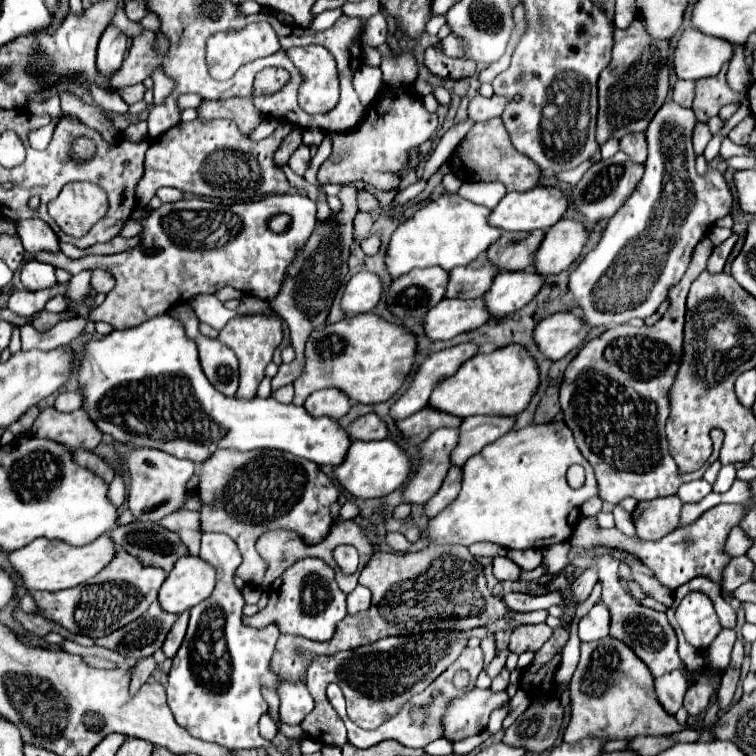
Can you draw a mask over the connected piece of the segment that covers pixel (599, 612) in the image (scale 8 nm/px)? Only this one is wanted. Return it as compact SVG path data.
M594 604L594 608L580 620L578 636L582 642L594 642L610 632L610 612L604 604Z

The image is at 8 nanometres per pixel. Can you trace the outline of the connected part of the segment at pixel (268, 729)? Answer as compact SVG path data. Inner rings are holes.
M264 714L264 716L260 718L260 734L262 734L266 740L272 740L272 738L276 736L276 732L278 732L276 724L270 720L268 714Z

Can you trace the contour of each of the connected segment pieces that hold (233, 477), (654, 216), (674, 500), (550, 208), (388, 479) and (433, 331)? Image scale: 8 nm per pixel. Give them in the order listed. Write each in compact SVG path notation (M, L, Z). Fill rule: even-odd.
M218 450L210 460L204 460L200 468L196 470L200 482L198 482L198 498L202 502L200 508L200 532L224 532L228 534L242 552L242 564L236 570L236 576L240 576L246 584L260 586L266 562L256 552L256 540L268 532L286 528L296 532L306 544L318 544L326 538L326 534L332 528L332 516L330 516L330 504L338 500L340 490L336 484L318 468L318 464L310 460L302 460L294 454L286 454L280 450L250 450L250 452L238 452L238 450Z
M666 100L646 130L646 142L648 160L644 164L644 176L638 182L634 194L610 218L596 248L582 258L582 262L570 272L568 278L568 290L582 310L584 324L590 328L614 328L618 324L630 322L632 318L644 320L652 316L656 308L666 300L668 288L678 284L684 276L694 246L702 240L702 236L708 234L718 218L730 214L734 202L732 192L718 170L708 168L706 176L698 176L694 168L690 108L684 108L674 100Z
M664 496L638 502L634 510L634 526L642 540L660 540L670 534L680 520L682 502L678 496Z
M536 186L528 192L508 192L500 204L490 212L488 224L506 232L530 232L530 230L548 230L554 226L566 212L568 198L558 188Z
M356 440L346 452L346 460L334 468L334 478L348 496L354 498L382 498L406 482L410 474L410 458L392 440Z
M440 300L422 320L424 334L430 340L450 340L462 332L476 330L486 324L490 314L484 308L484 300Z

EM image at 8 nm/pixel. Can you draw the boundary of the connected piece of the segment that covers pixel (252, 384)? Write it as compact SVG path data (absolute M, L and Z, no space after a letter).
M272 312L270 316L254 314L254 316L234 316L222 330L220 330L220 342L230 346L234 354L240 360L240 388L236 392L238 398L252 398L256 396L256 388L264 378L264 368L268 362L272 362L274 350L282 342L282 318Z

